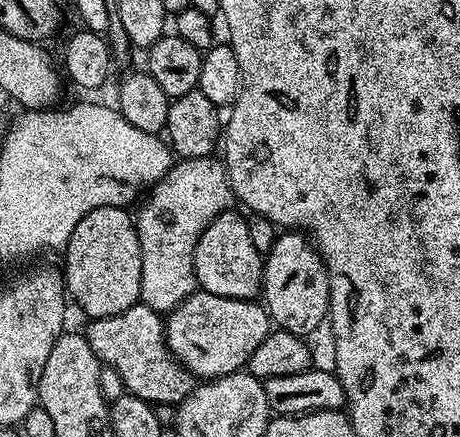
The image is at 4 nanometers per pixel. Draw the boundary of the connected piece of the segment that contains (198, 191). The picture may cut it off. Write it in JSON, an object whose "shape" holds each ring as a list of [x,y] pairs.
{"shape":[[[210,154],[172,162],[169,173],[150,188],[149,194],[138,204],[139,215],[137,211],[134,216],[141,245],[139,298],[145,306],[160,313],[169,313],[197,290],[193,269],[197,241],[213,217],[232,210],[235,202],[222,158]]]}

